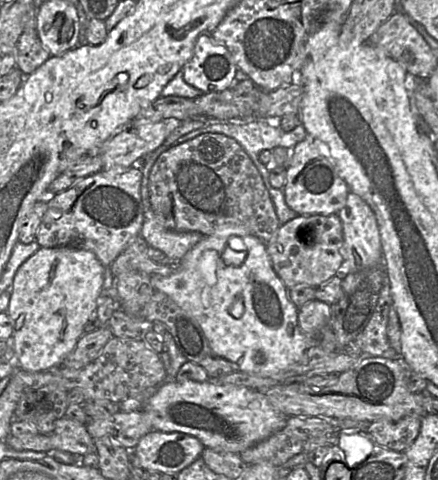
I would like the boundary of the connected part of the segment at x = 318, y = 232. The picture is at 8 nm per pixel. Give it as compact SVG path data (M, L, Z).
M338 214L297 215L280 225L267 243L272 267L287 289L294 286L318 287L337 275L343 263L343 230Z

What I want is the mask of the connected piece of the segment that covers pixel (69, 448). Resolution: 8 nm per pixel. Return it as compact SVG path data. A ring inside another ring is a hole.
M67 417L56 420L51 435L55 449L82 456L97 453L93 438L87 432L85 425L75 420Z

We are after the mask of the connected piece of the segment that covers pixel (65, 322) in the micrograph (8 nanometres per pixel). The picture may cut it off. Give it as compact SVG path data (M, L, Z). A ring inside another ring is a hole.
M71 247L39 248L19 267L6 311L13 327L11 338L17 367L40 372L60 366L97 309L104 270L93 252Z

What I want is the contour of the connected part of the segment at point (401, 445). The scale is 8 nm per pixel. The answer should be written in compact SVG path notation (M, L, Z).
M407 416L397 421L379 420L369 423L366 432L378 445L402 452L414 442L420 426L420 417Z

